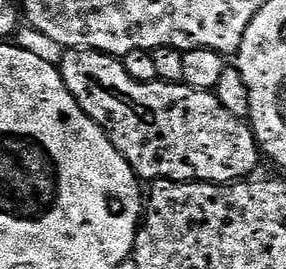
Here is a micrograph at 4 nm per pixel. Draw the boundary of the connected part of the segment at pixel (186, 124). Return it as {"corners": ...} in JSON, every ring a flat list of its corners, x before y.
{"corners":[[91,48,82,50,67,50,62,53,63,64,61,63,61,71,63,73,63,81,67,84,67,89,79,99,79,105,88,112,98,124,103,125,111,141,115,143,117,151,122,152,124,158,130,162,132,168,144,181,155,180,151,182,210,182,212,184,230,184,238,182,244,178,250,177,251,172,259,164,259,152,261,156,261,145,255,138,252,131,252,125,246,119,235,116,229,111,223,103,220,102,214,91,203,91,197,88,191,88,186,82,156,82,154,84,146,84,145,82,137,82,137,78,133,78,129,74,126,63,118,56,110,56,104,52,94,52]]}

